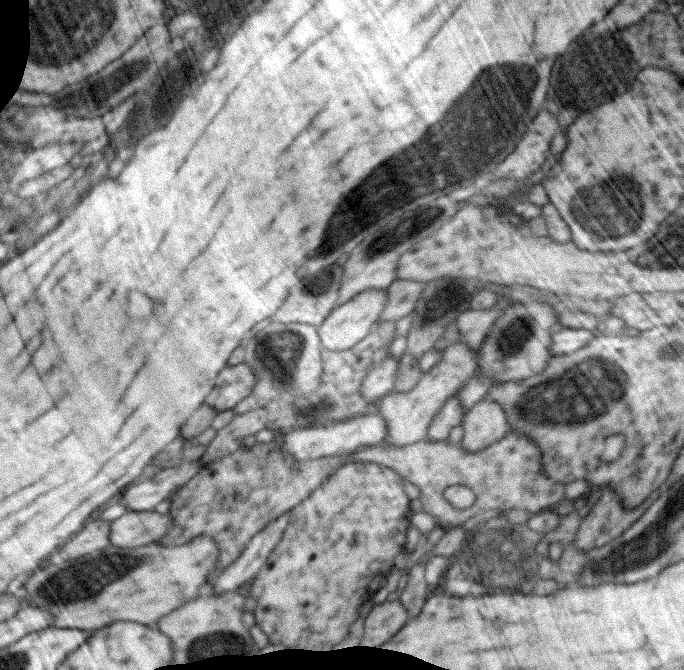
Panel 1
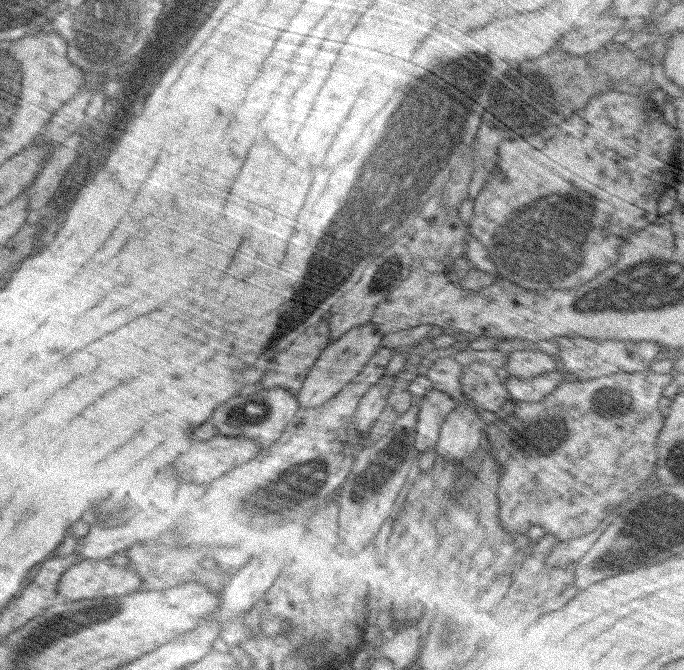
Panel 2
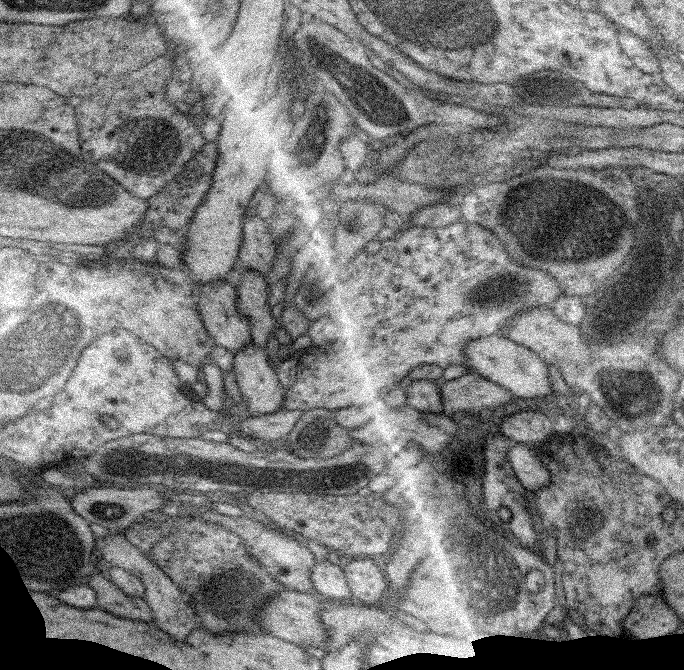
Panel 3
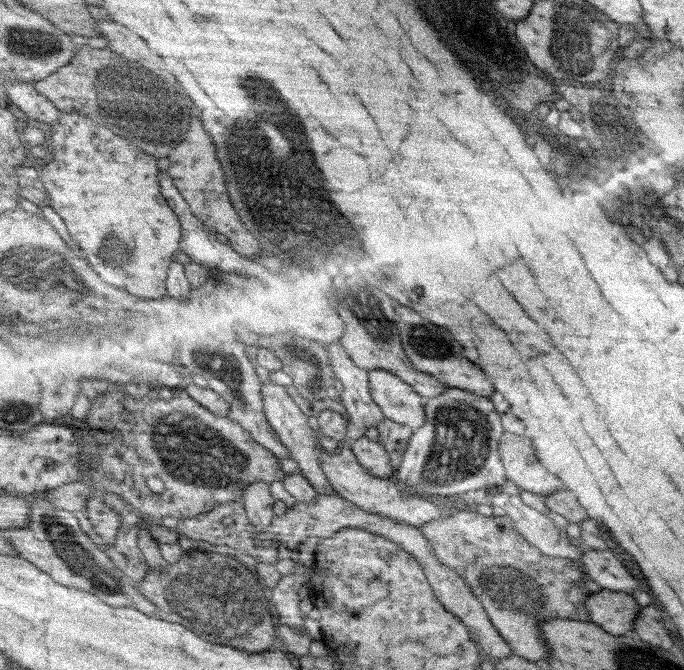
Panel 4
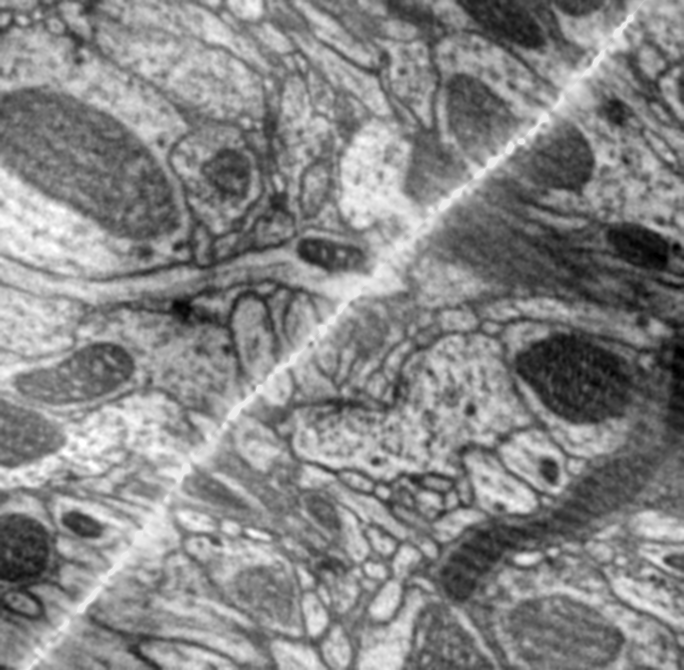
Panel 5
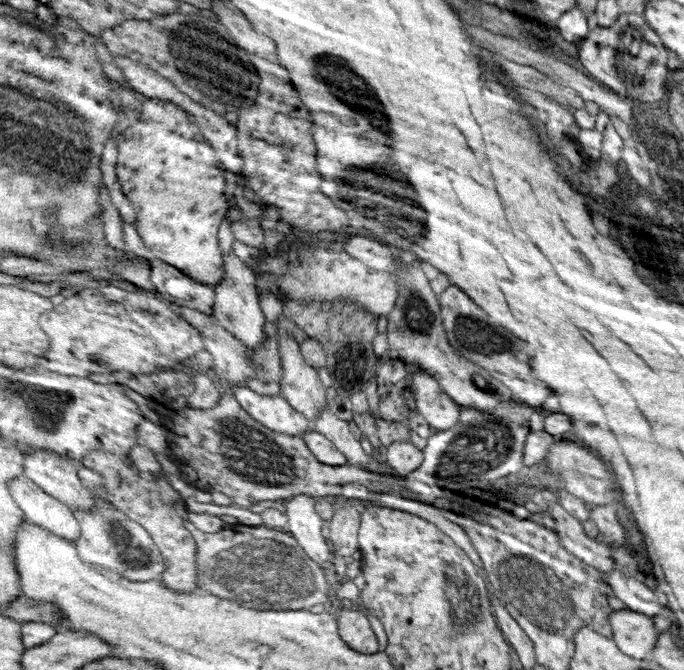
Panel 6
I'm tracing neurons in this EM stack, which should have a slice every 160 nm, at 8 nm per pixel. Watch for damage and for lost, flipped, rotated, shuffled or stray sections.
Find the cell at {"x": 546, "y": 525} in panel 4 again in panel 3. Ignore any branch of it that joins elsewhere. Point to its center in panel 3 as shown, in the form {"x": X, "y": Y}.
{"x": 683, "y": 463}

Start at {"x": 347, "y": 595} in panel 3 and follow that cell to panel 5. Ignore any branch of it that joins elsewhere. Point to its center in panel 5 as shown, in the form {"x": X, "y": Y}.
{"x": 318, "y": 619}

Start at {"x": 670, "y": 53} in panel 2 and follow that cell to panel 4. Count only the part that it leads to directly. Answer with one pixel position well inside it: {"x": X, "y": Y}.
{"x": 25, "y": 95}

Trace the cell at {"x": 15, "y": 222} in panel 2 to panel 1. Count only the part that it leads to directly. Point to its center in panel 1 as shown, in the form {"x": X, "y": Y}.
{"x": 36, "y": 162}

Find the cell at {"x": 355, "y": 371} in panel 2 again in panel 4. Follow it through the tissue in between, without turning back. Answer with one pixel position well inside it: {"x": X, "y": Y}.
{"x": 401, "y": 404}

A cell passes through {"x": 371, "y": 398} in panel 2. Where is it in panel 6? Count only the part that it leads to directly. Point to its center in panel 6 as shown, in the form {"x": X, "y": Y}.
{"x": 403, "y": 457}

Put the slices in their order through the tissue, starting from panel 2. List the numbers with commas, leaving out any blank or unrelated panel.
2, 1, 4, 6, 5, 3

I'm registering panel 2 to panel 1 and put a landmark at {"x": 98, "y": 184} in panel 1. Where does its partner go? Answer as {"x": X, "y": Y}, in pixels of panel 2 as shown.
{"x": 32, "y": 270}

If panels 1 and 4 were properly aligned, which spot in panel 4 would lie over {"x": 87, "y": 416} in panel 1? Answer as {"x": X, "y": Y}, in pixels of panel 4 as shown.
{"x": 656, "y": 470}

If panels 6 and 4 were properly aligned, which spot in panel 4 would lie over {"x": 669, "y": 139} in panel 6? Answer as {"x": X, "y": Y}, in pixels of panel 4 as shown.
{"x": 616, "y": 116}

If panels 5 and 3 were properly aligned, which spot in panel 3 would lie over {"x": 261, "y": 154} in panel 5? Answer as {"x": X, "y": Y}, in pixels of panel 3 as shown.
{"x": 180, "y": 112}

